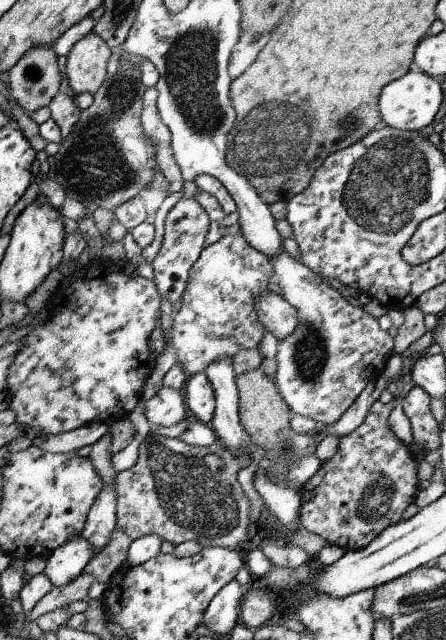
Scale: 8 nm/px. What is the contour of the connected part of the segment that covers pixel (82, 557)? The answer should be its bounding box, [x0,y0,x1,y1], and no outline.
[44,535,95,588]

